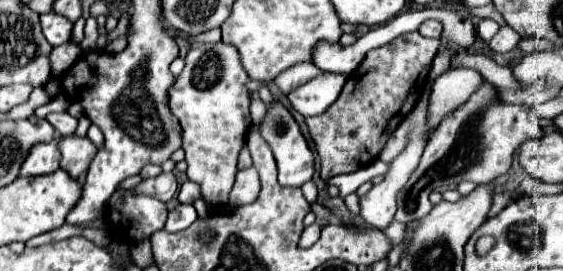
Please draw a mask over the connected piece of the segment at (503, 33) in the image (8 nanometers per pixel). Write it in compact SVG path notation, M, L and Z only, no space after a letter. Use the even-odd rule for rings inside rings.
M506 24L496 32L496 36L488 42L488 46L494 52L510 52L518 46L518 42L520 42L520 34Z

